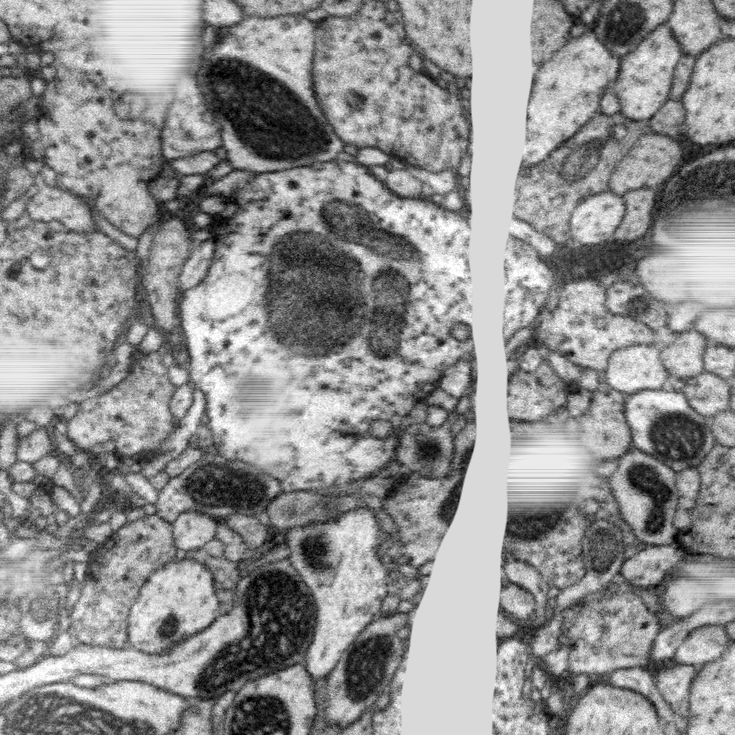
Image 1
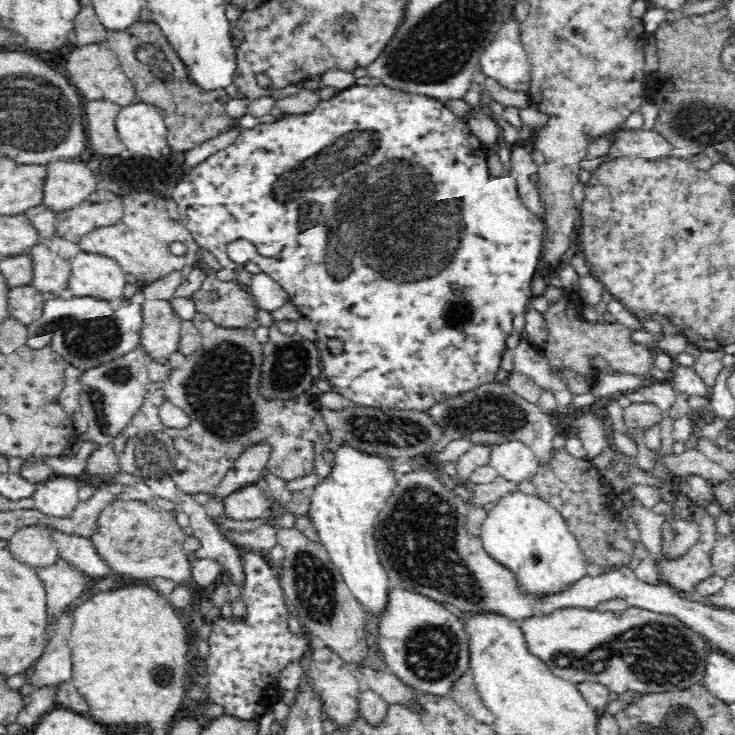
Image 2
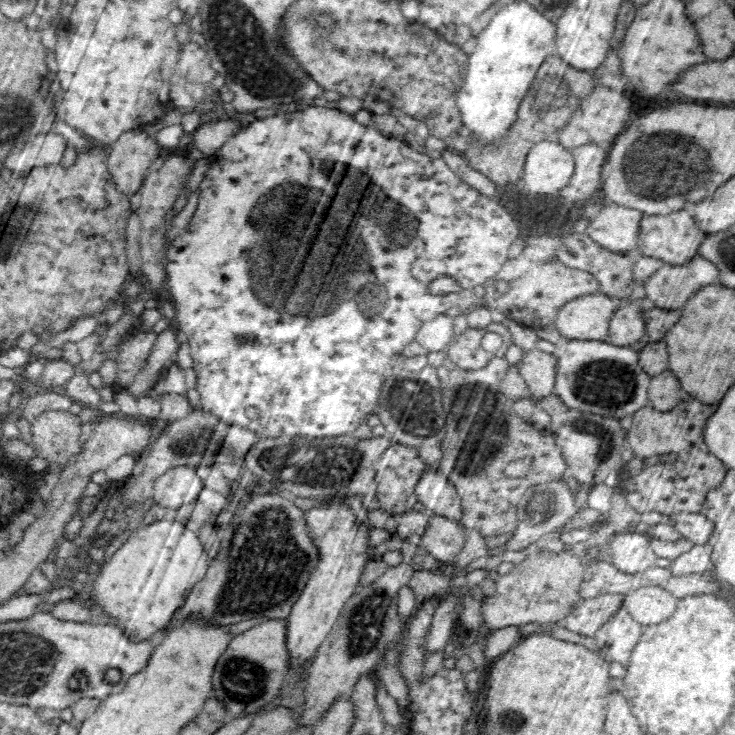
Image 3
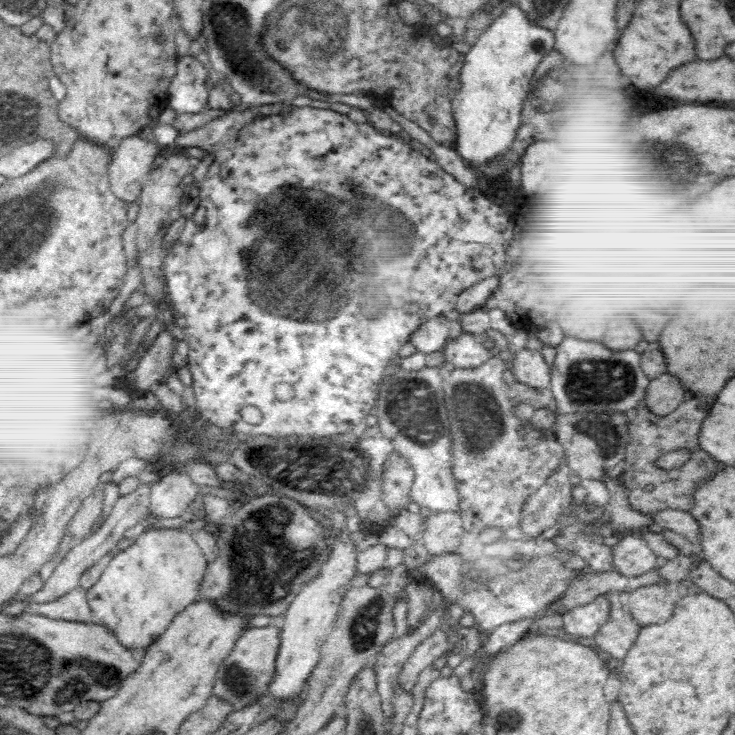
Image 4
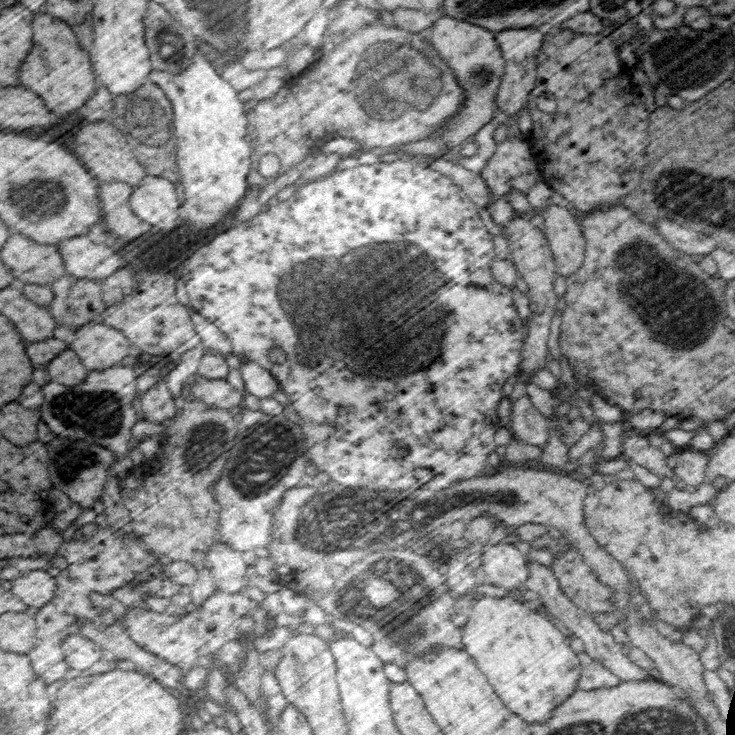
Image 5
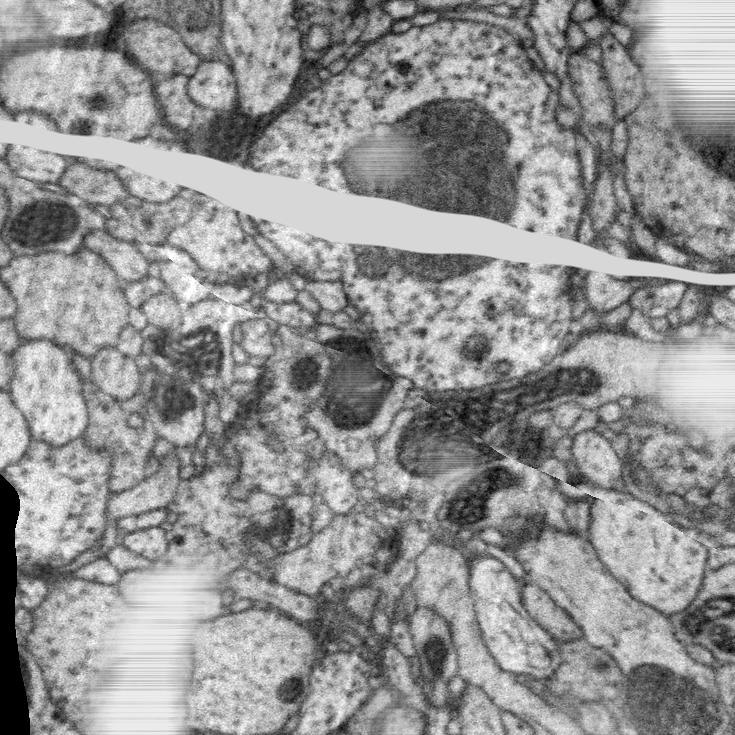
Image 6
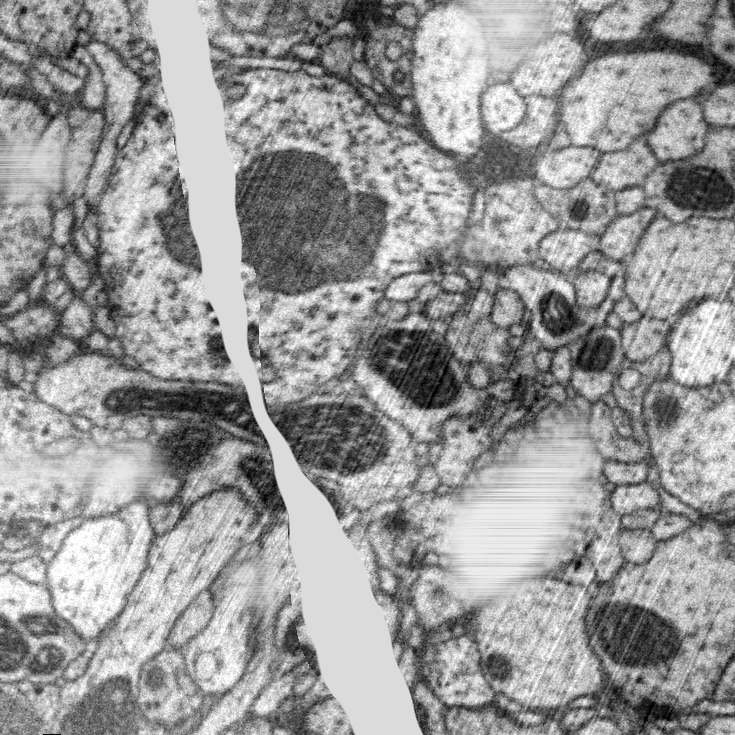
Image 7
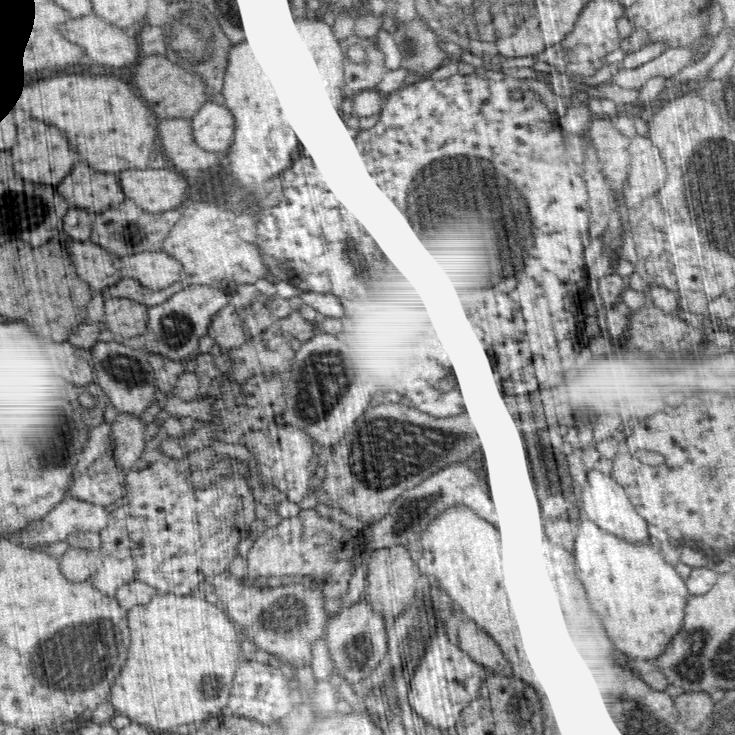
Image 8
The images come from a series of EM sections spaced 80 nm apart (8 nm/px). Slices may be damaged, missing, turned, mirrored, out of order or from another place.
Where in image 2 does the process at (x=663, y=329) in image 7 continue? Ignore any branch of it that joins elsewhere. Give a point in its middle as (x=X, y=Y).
(x=11, y=338)

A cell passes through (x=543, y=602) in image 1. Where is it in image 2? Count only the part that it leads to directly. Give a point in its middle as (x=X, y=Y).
(x=249, y=465)

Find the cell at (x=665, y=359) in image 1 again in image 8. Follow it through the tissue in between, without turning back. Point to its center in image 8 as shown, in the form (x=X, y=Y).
(x=125, y=318)

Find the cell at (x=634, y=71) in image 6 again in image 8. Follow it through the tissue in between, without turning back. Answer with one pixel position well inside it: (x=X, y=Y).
(x=648, y=174)

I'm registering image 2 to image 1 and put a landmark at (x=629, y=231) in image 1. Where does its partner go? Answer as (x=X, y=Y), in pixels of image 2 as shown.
(x=103, y=142)

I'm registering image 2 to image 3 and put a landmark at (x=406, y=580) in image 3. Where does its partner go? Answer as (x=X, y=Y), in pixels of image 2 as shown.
(x=280, y=542)

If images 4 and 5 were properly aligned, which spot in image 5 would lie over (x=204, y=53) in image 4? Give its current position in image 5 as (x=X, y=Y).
(x=499, y=113)

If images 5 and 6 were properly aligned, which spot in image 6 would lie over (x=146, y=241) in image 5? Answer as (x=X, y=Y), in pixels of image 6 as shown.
(x=204, y=129)

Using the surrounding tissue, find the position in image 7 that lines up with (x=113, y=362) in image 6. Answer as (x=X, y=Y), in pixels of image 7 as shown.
(x=645, y=325)

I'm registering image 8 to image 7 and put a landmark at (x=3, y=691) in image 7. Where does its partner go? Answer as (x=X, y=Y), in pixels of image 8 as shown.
(x=733, y=699)

